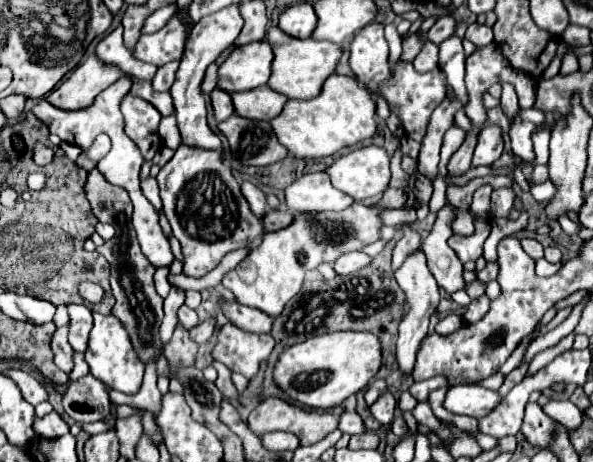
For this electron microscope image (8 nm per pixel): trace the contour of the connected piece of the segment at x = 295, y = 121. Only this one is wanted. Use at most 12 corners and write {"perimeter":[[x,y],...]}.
{"perimeter":[[331,74],[319,96],[271,120],[297,158],[331,156],[375,134],[371,94]]}

